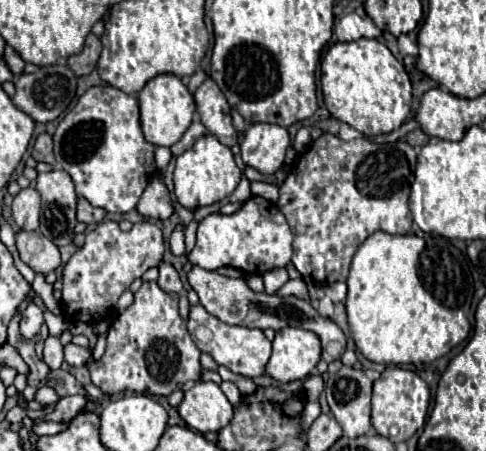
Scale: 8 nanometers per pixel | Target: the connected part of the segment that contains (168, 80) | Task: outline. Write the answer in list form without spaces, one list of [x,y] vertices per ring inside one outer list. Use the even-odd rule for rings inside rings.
[[[160,74],[152,78],[138,94],[138,104],[140,104],[140,122],[142,122],[142,132],[144,138],[154,144],[154,146],[172,146],[176,144],[188,126],[192,124],[192,116],[196,110],[194,96],[182,84],[182,80],[174,74]]]

